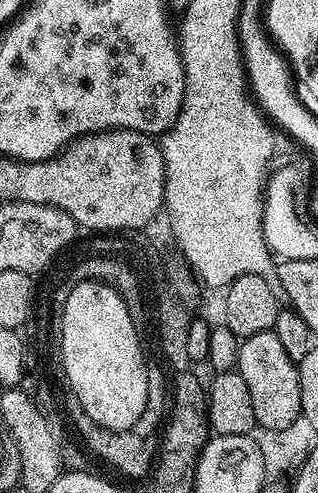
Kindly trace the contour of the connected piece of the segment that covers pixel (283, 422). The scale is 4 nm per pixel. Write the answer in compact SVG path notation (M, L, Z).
M274 330L257 332L257 336L249 336L240 341L237 372L249 387L256 427L264 431L281 430L300 418L302 404L299 367L289 356L289 352L285 352Z

